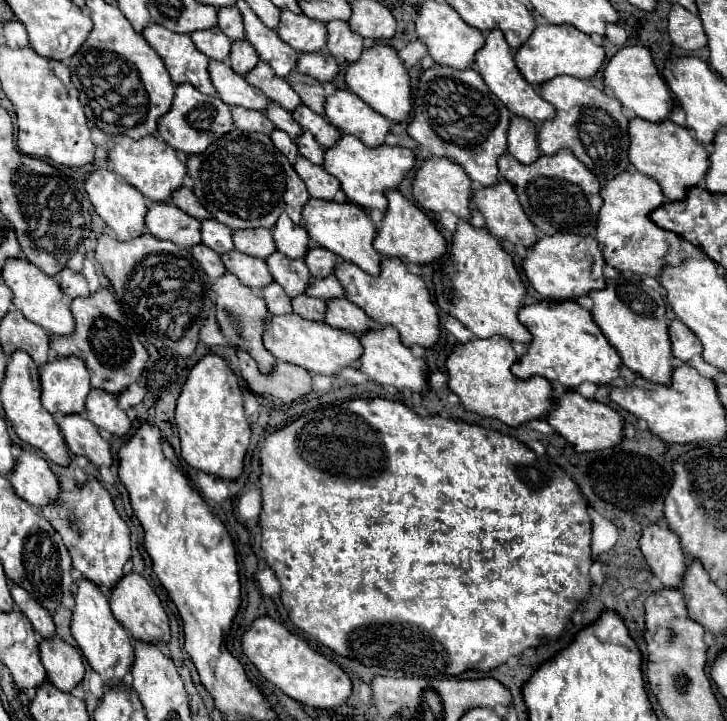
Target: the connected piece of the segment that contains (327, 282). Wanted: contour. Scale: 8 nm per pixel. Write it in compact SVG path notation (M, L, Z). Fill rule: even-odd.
M331 274L327 278L313 278L311 284L307 286L305 294L327 300L327 298L333 298L333 296L343 296L343 288L341 288L339 280Z

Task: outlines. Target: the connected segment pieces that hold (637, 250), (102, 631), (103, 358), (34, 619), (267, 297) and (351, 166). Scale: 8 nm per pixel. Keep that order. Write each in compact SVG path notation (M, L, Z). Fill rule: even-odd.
M623 172L605 182L599 194L603 198L603 206L597 216L597 242L609 266L621 272L635 272L657 278L659 268L667 264L677 266L683 260L679 254L679 236L659 228L649 218L649 214L665 202L661 186L653 178L639 172Z
M81 578L77 582L75 608L73 608L73 618L71 618L71 634L75 642L79 644L83 656L91 664L91 668L101 674L103 684L119 684L129 674L129 668L133 664L131 634L119 624L119 620L113 618L107 594L103 594L103 590L97 584L91 584L91 580Z
M99 288L85 298L73 298L71 314L75 318L75 332L71 332L71 336L49 334L49 346L57 352L57 356L81 358L87 366L93 388L103 388L109 394L123 392L139 378L149 354L139 334L127 328L127 318L121 312L119 302L109 288Z
M11 584L11 596L15 600L15 606L31 620L33 628L43 638L51 638L55 634L55 624L53 624L51 614L39 602L35 602L33 596L27 596L27 592L23 592L23 588L19 588L19 584Z
M277 282L267 284L267 288L261 290L261 296L271 314L289 314L291 312L291 298L283 292L283 288L279 288Z
M343 134L329 150L325 150L323 168L339 180L341 190L347 194L349 202L363 208L377 208L385 212L387 198L383 192L387 188L397 188L399 182L405 178L405 174L413 168L413 162L415 156L409 148L387 146L387 144L381 144L379 148L369 148L359 138Z

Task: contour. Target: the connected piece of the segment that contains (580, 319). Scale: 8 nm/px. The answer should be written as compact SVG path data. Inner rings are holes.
M539 300L535 304L523 306L519 310L519 322L531 332L533 340L527 344L527 352L513 364L513 374L519 378L529 378L529 376L543 376L547 380L559 380L567 388L577 388L583 382L593 382L593 384L609 384L613 378L617 378L617 368L621 364L621 356L617 350L609 344L609 340L603 336L599 326L593 322L591 314L581 308L573 300Z

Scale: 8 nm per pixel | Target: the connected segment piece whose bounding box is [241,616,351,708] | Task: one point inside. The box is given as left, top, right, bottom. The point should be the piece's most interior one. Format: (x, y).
(290, 663)

